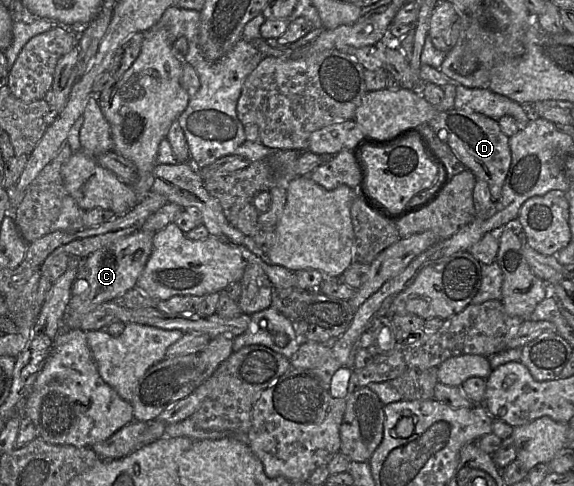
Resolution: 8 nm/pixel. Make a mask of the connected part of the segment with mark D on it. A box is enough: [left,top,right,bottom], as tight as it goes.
[428,108,511,201]

